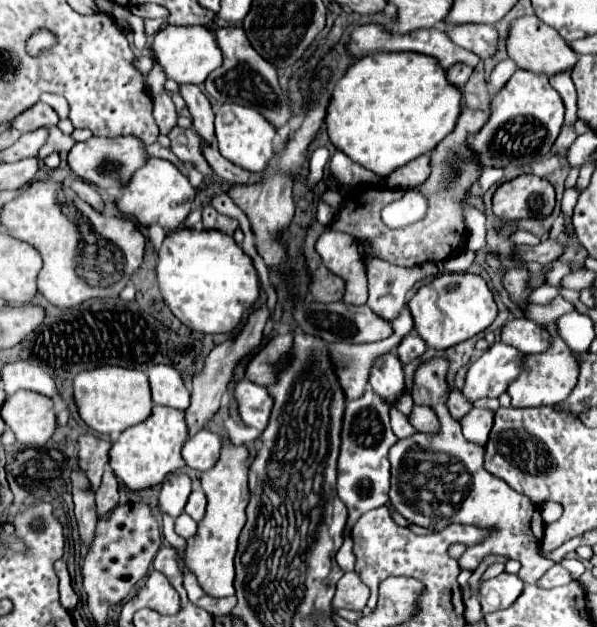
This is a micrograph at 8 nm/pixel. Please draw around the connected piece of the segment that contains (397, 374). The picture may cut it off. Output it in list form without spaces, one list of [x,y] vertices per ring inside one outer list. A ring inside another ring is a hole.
[[[388,352],[386,356],[382,356],[382,360],[378,360],[378,364],[374,364],[374,372],[370,374],[370,386],[376,394],[388,400],[390,406],[394,406],[396,398],[404,388],[402,362],[398,360],[396,352]]]

